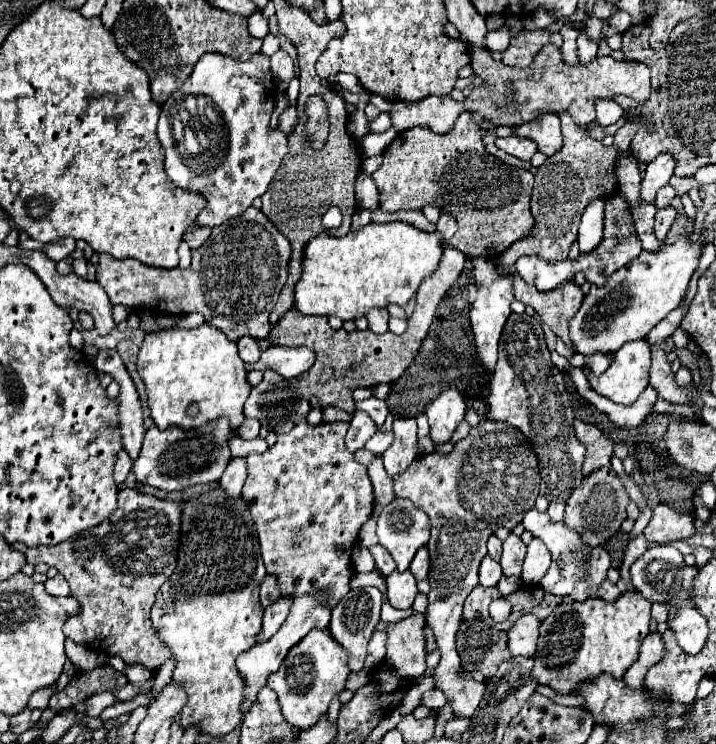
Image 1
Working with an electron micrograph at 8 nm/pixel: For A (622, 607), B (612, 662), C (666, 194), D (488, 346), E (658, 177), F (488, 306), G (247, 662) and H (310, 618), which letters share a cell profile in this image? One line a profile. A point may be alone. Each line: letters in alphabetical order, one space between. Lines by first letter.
A B
C
D F
E
G H

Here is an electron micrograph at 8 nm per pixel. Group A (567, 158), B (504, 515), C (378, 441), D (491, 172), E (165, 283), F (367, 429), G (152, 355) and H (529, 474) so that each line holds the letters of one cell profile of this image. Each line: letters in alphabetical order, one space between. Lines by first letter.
A
B H
C
D
E
F
G

